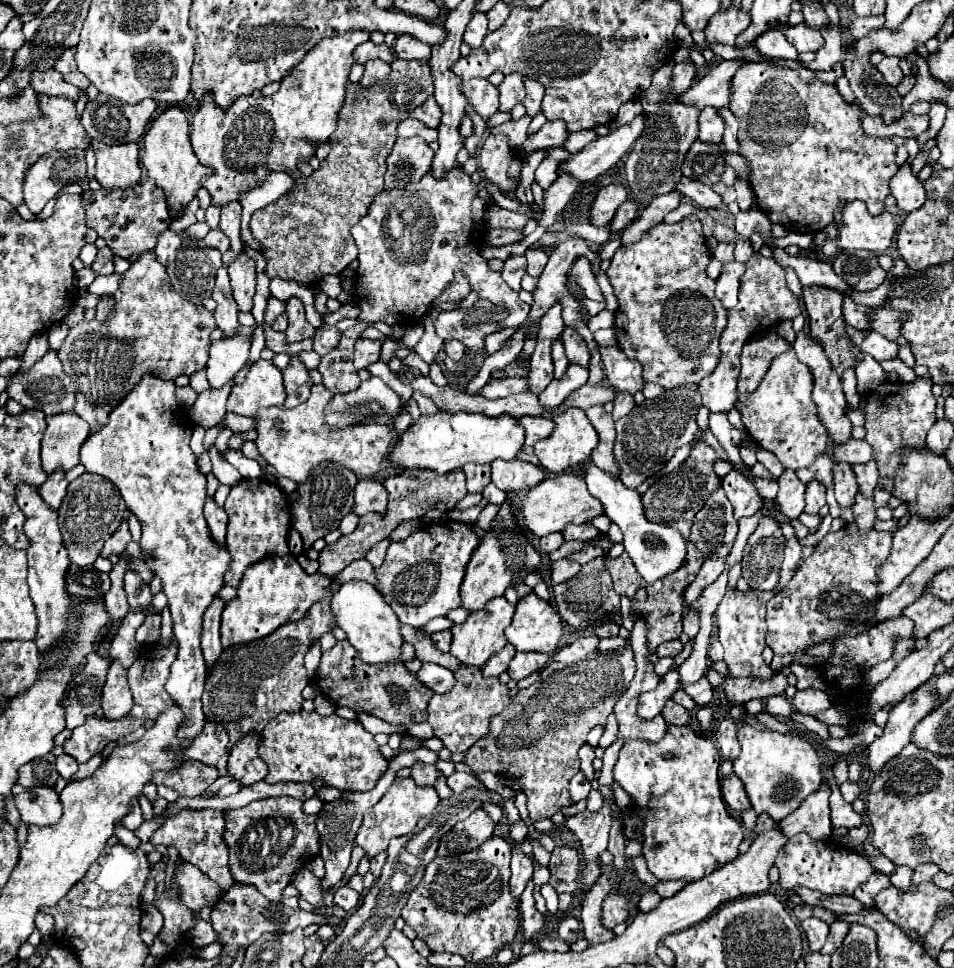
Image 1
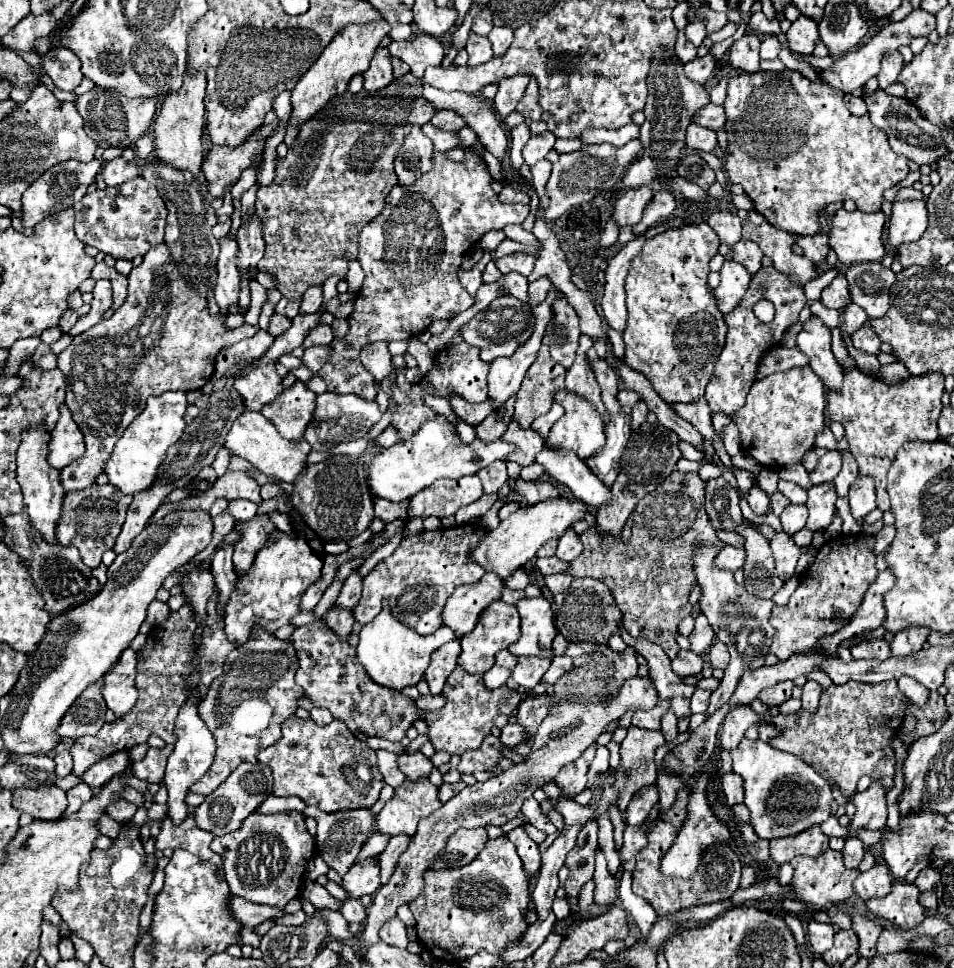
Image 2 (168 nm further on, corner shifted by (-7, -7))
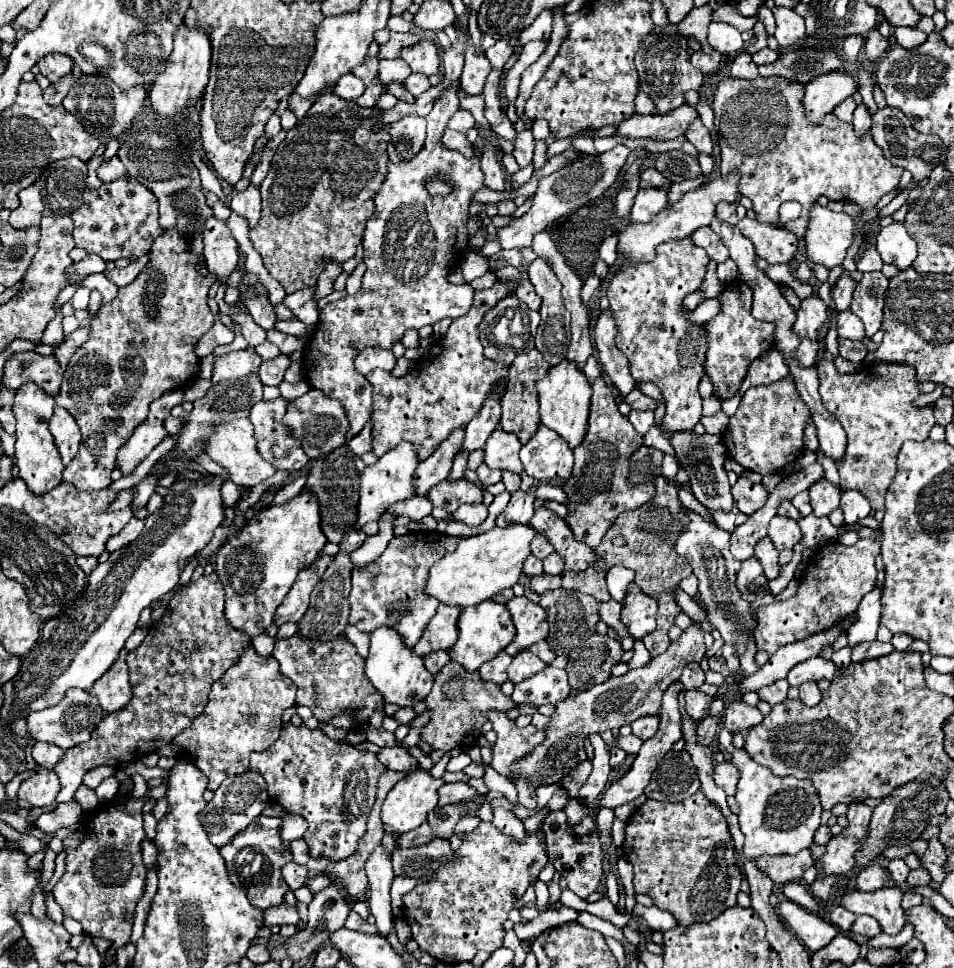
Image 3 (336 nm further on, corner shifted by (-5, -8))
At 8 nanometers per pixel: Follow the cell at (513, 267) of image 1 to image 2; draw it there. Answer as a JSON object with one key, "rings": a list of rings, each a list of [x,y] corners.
{"rings":[[[510,254],[504,256],[500,260],[496,260],[496,266],[502,274],[510,274],[510,272],[520,272],[522,276],[530,276],[532,268],[534,268],[536,258],[530,254]]]}

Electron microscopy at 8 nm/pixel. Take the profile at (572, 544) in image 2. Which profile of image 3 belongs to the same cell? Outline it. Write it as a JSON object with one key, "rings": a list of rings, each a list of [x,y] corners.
{"rings":[[[552,553],[544,559],[544,573],[548,573],[548,575],[560,575],[562,567],[564,567],[564,561],[558,553]]]}

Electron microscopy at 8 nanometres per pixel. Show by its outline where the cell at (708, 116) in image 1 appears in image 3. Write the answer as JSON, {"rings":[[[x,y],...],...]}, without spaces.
{"rings":[[[694,119],[686,131],[686,139],[702,153],[712,153],[712,137],[710,137],[710,131],[702,125],[700,119]]]}

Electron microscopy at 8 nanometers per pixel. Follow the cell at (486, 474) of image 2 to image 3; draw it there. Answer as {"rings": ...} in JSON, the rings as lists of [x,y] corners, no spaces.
{"rings":[[[480,465],[480,467],[476,469],[476,473],[478,473],[480,483],[486,485],[486,487],[490,487],[490,485],[494,485],[494,483],[498,483],[498,481],[502,479],[500,471],[496,471],[496,469],[488,469],[486,465]]]}

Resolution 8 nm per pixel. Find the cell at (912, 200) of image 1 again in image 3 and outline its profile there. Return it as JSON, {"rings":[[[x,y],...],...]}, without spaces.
{"rings":[[[892,223],[890,227],[880,229],[876,237],[876,249],[884,263],[896,265],[900,271],[906,271],[916,259],[916,241],[908,237],[908,231],[902,223]]]}

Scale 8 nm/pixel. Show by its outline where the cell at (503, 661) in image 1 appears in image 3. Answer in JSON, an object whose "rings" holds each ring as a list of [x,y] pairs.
{"rings":[[[500,651],[492,661],[480,665],[480,675],[484,677],[484,681],[494,681],[498,685],[502,685],[508,677],[506,677],[506,669],[510,665],[512,657],[506,651]]]}

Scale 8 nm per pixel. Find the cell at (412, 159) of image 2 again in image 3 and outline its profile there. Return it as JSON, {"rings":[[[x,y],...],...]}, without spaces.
{"rings":[[[406,115],[388,127],[388,157],[392,163],[410,161],[422,149],[426,137],[426,119],[420,115]]]}

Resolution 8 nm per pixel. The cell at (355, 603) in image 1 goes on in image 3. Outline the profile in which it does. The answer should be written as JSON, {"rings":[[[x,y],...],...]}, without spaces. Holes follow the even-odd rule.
{"rings":[[[380,627],[370,635],[370,655],[366,659],[366,677],[376,687],[376,691],[382,693],[384,703],[394,703],[394,705],[416,705],[432,691],[432,683],[434,683],[434,677],[424,667],[422,657],[416,657],[412,649],[404,645],[398,633],[388,627]],[[404,693],[414,693],[414,697],[404,697]]]}

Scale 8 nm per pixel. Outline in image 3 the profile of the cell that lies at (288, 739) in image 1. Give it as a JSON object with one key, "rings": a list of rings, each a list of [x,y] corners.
{"rings":[[[292,723],[282,727],[280,737],[272,747],[250,755],[250,769],[264,777],[268,785],[266,787],[268,797],[274,803],[282,805],[284,811],[298,813],[308,821],[308,831],[304,835],[304,841],[308,843],[310,857],[314,859],[326,857],[332,863],[344,861],[356,851],[356,843],[366,831],[366,821],[376,801],[376,781],[380,773],[386,771],[374,753],[362,753],[348,743],[328,739],[320,729],[308,729],[306,725],[294,727]]]}

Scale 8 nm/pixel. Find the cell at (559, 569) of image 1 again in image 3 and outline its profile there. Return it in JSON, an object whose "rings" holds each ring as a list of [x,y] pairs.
{"rings":[[[536,575],[530,579],[530,589],[538,595],[542,595],[544,591],[550,591],[550,589],[560,589],[562,587],[562,575]]]}

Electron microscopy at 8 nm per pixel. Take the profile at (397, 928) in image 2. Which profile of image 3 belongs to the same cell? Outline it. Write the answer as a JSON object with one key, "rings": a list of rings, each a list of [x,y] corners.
{"rings":[[[378,845],[366,861],[366,877],[370,883],[370,913],[376,917],[376,927],[382,935],[394,927],[392,907],[390,907],[390,885],[394,879],[390,851]]]}

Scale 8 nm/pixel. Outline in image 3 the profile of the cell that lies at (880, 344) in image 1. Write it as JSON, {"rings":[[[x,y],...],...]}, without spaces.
{"rings":[[[840,311],[836,319],[836,331],[844,339],[864,339],[864,325],[860,325],[860,319],[852,311]]]}

